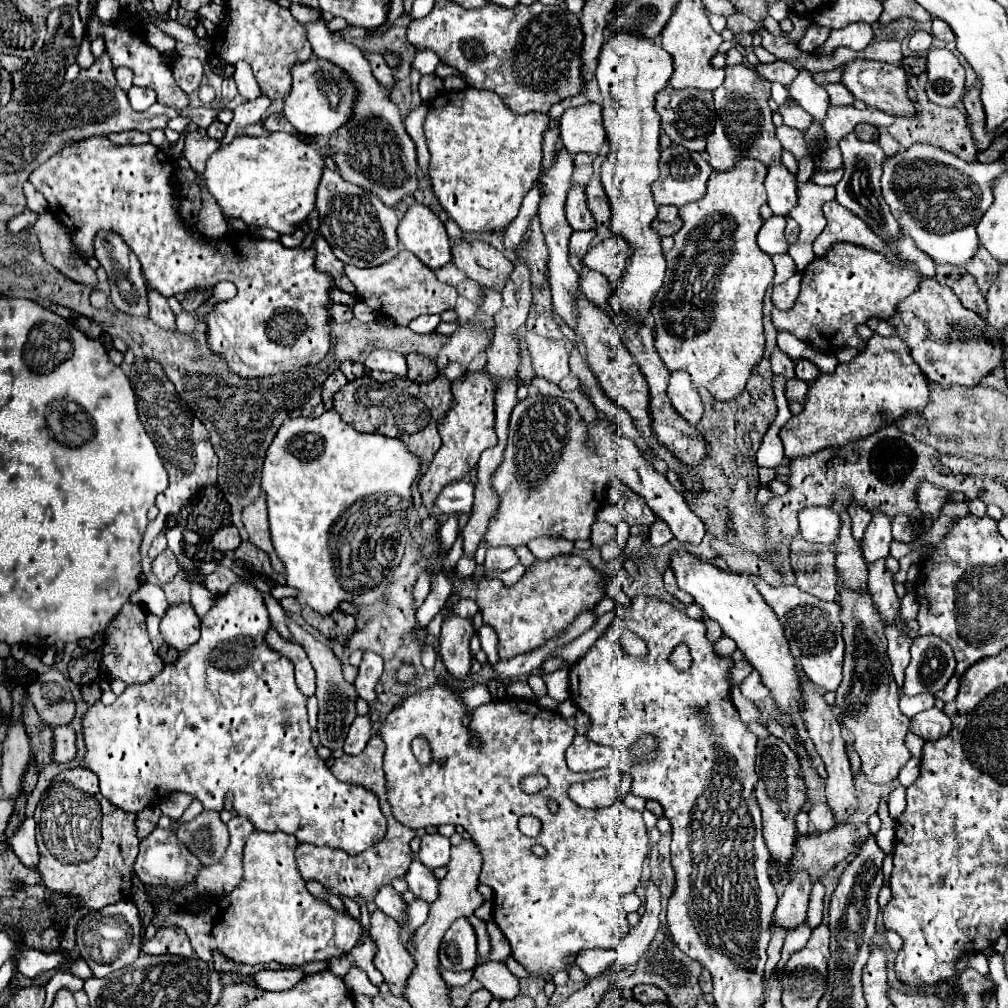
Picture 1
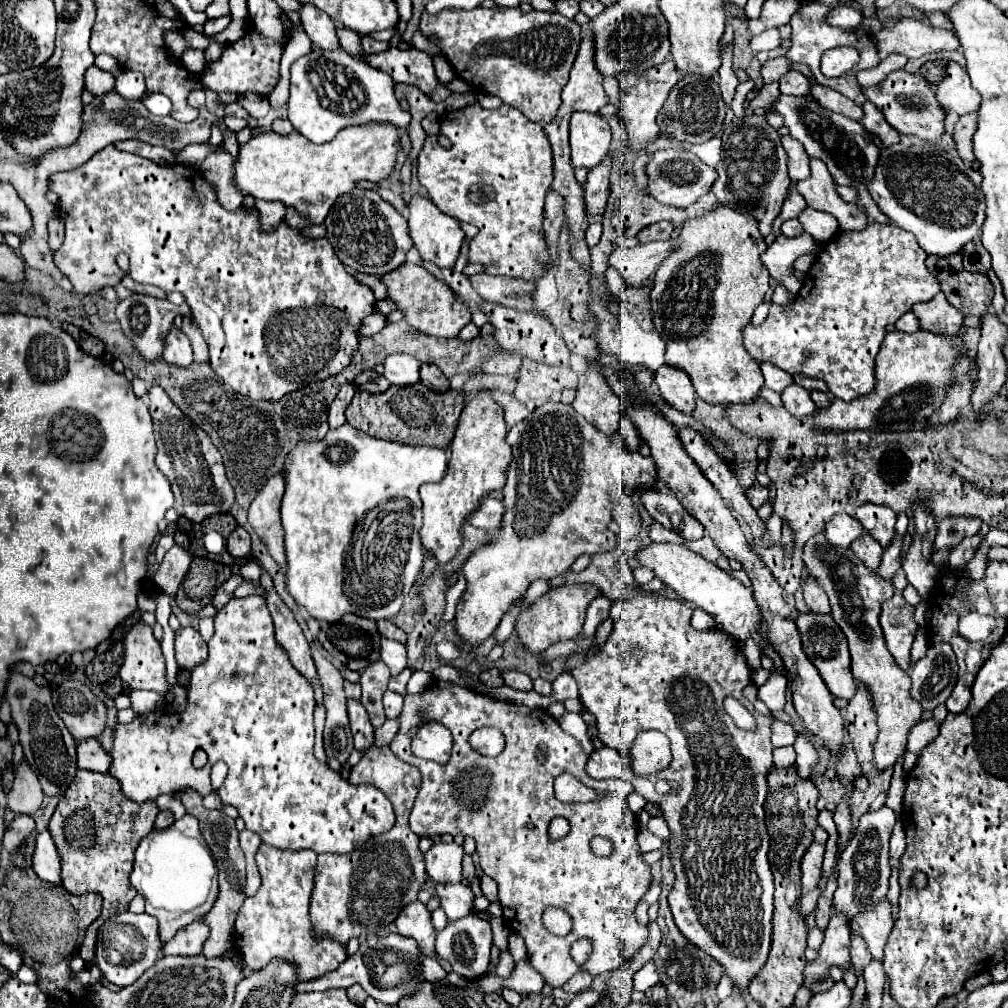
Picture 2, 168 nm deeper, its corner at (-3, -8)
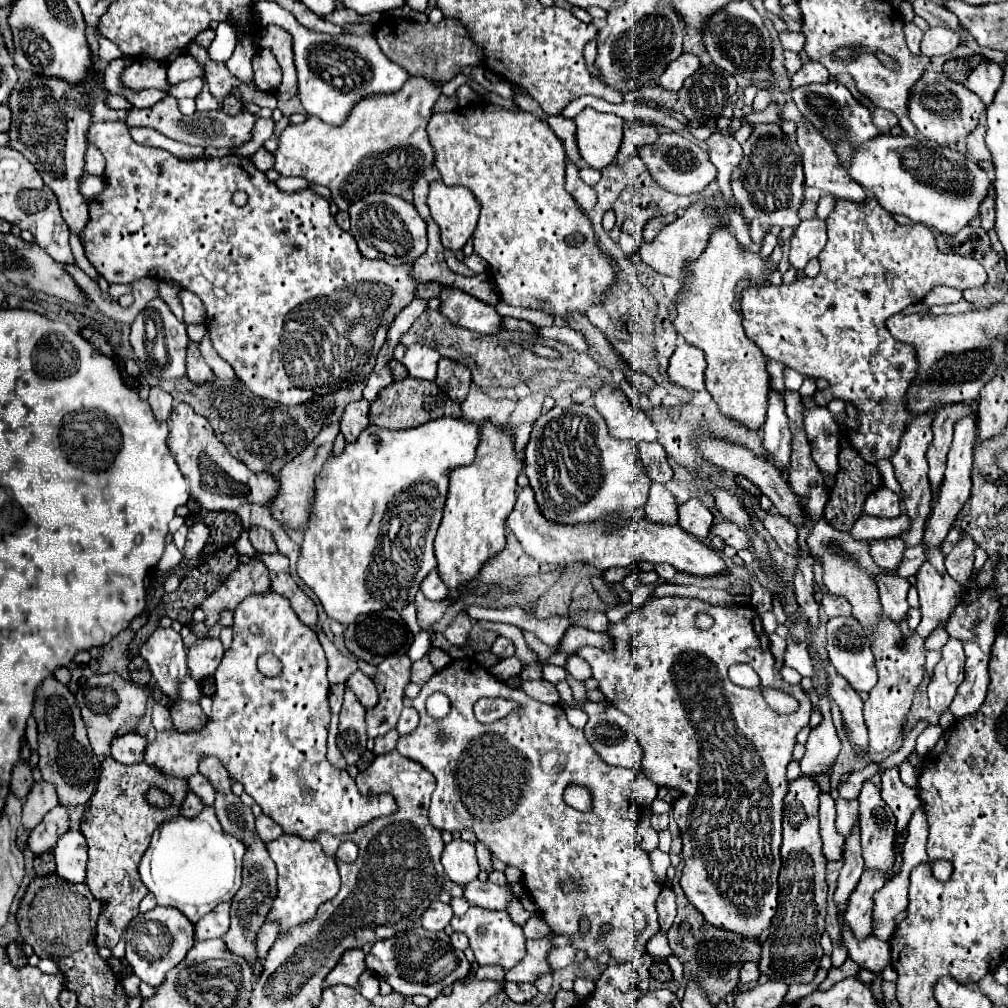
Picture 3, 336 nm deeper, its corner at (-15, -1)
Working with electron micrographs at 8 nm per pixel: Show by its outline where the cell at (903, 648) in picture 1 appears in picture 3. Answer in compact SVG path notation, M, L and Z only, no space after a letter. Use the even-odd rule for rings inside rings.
M878 573L874 577L874 581L876 581L878 593L880 593L880 603L882 603L884 613L894 623L898 623L900 619L906 619L906 611L910 609L910 605L906 601L906 595L910 589L908 579L902 579L902 577L896 577L890 573Z

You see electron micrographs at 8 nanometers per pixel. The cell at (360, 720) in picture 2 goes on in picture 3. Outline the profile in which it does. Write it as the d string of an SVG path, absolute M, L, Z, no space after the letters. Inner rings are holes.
M356 669L356 671L348 677L346 685L348 685L348 689L354 691L354 695L358 697L358 701L360 701L364 707L372 707L372 705L376 705L376 701L378 701L376 687L374 687L372 679L366 677L362 671Z

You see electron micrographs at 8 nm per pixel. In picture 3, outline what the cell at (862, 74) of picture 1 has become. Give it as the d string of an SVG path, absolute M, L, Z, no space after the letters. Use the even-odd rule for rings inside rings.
M928 71L912 89L912 101L908 103L908 117L916 125L916 129L930 141L936 141L938 145L952 145L960 139L968 137L980 123L982 113L986 111L986 105L980 101L978 95L974 95L964 85L948 79L944 73Z

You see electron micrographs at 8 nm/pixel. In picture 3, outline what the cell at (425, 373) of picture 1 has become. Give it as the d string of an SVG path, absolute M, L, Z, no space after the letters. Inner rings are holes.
M442 357L438 363L436 383L440 385L440 389L444 389L448 393L448 397L452 401L462 403L468 395L468 387L472 383L472 373L468 371L466 365Z

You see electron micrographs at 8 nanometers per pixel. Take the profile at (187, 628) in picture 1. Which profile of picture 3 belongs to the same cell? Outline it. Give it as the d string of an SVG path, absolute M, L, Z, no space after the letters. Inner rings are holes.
M198 639L196 645L188 649L188 669L194 681L212 677L220 665L224 649L218 639Z

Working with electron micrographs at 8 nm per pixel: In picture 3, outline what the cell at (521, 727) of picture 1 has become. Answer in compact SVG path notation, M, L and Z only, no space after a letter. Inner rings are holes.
M474 659L452 661L442 671L422 687L420 695L412 701L420 713L420 725L414 733L398 739L398 751L424 765L436 777L436 791L432 793L432 805L428 811L430 823L442 831L462 831L470 829L476 833L492 855L496 855L506 865L518 867L522 871L522 881L530 897L540 905L544 921L556 935L570 935L576 949L584 949L588 957L596 959L602 951L610 951L612 959L636 961L646 953L648 939L660 929L656 899L660 895L660 883L650 867L648 853L640 847L636 835L636 813L632 809L632 785L636 773L632 769L614 767L602 761L602 757L586 741L584 731L574 729L564 715L560 705L548 705L534 701L522 689L512 689L498 681ZM432 693L444 693L450 699L450 713L444 719L434 719L426 711L426 699ZM480 697L502 697L518 701L524 709L502 717L490 725L480 723L474 717L474 703ZM570 785L584 785L592 791L594 807L588 813L568 807L562 799L564 789ZM574 879L580 883L580 891L562 893L560 881ZM586 919L590 931L580 935L578 921ZM604 927L610 927L602 933Z

